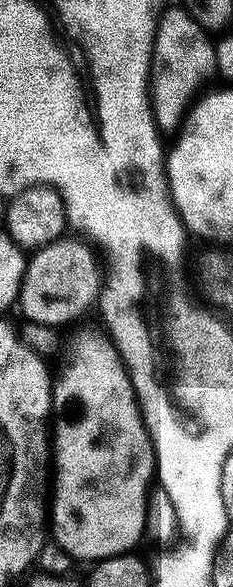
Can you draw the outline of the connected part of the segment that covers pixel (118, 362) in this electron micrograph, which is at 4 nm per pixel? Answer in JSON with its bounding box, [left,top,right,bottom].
[49,335,155,560]

